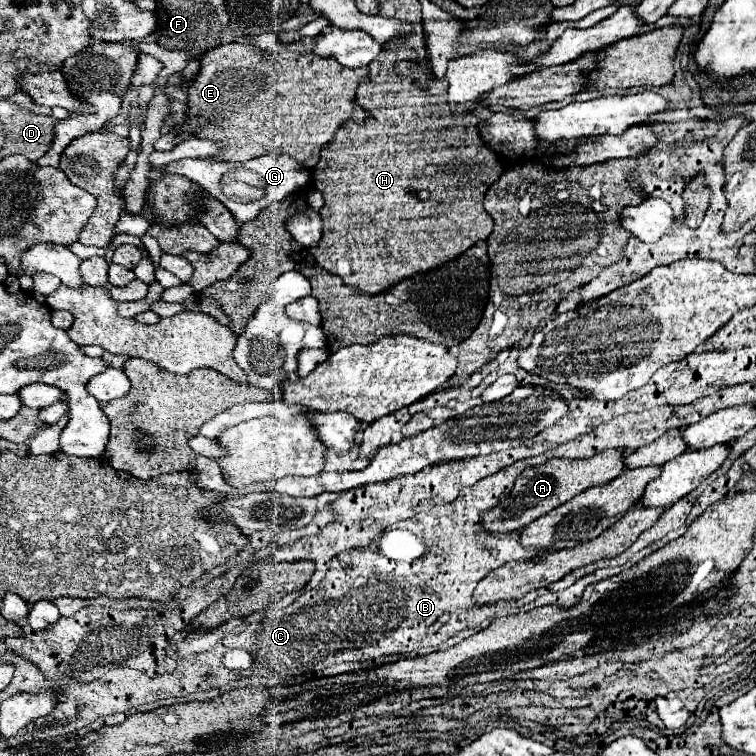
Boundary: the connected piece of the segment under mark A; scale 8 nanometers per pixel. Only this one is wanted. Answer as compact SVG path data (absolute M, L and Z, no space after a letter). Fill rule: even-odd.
M606 449L602 453L596 453L586 459L548 459L542 465L528 467L514 483L512 493L496 505L492 511L484 513L484 527L490 533L510 533L510 531L520 531L534 519L546 515L548 511L560 507L562 503L570 501L574 495L594 487L608 483L616 479L624 471L624 459L622 459L622 449Z

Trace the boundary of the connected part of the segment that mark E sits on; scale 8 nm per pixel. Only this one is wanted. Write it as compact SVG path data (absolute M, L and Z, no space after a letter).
M228 43L208 49L200 57L200 71L188 83L188 115L206 119L206 127L202 127L196 137L220 143L220 151L212 157L218 161L234 161L244 163L254 157L262 157L266 153L286 153L298 159L300 165L312 169L320 159L320 149L334 137L336 129L344 125L348 119L364 121L366 111L354 105L354 95L358 81L366 77L366 67L344 67L334 59L324 59L318 55L306 55L296 51L282 51L280 61L262 61L254 49L242 43Z

